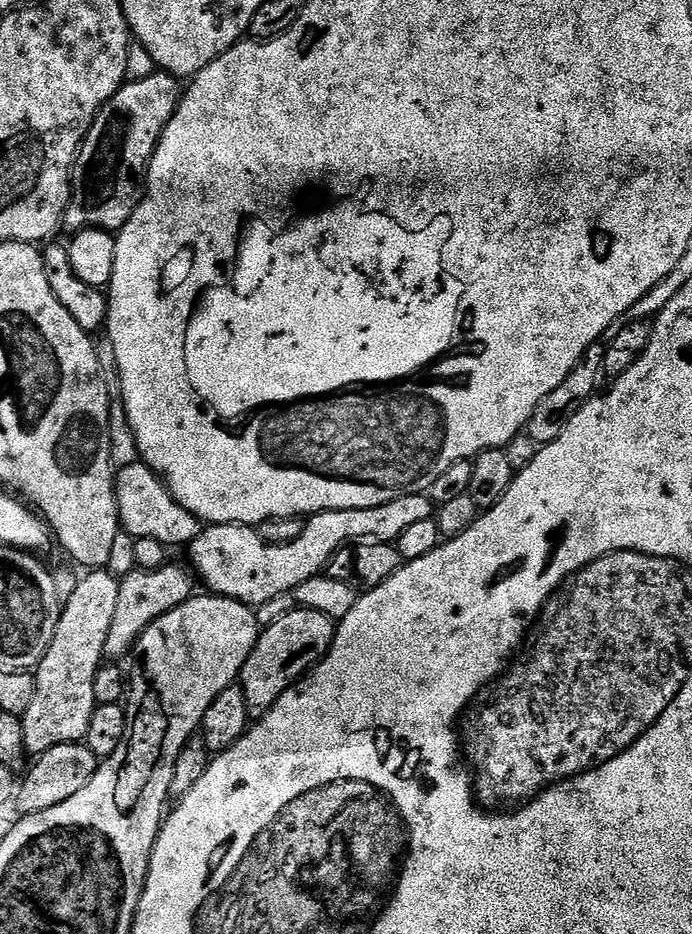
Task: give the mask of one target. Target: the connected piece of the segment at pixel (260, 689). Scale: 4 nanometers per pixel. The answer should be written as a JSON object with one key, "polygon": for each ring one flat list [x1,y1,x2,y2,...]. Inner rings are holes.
{"polygon":[[299,608,261,631,238,677,240,688,246,694,246,706,253,717,263,717,276,705,278,698,286,694,288,688,309,675,313,667,323,660,324,655,332,649,336,625,337,621,318,610]]}

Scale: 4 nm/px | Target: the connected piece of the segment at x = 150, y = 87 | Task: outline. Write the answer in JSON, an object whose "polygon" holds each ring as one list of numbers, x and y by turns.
{"polygon":[[156,70,148,78,141,80,129,79,102,106,102,110,94,118,86,138,80,144,80,152,76,156,76,162,72,165,72,197,68,208,64,212,65,229,75,234,83,228,102,228,113,234,123,228,125,222,134,214,142,199,142,185,146,180,148,164,152,155,156,153,156,147,160,136,166,130,170,118,176,113,176,107,180,104,182,84,177,77,163,70]]}

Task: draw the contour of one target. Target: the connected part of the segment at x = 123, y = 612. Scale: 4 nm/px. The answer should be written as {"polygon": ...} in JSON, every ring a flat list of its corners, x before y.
{"polygon":[[169,562,163,568,137,570,120,580,118,610,114,610,114,619,110,621,110,634,106,634,105,657,120,658,116,656,131,653,135,649,137,640,155,620,192,599,193,573,187,567,175,568,174,564]]}

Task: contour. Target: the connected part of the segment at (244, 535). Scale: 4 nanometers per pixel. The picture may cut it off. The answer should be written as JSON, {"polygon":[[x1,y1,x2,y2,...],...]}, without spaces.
{"polygon":[[419,492,394,498,394,502,386,502,382,506,318,512,307,517,302,534,298,534,294,542,285,544,268,543,250,524,209,524,201,527,198,538,187,545,187,563,194,569,199,583,201,580,211,595,259,606,321,575,341,548,357,542,395,544,402,530,417,522,433,519,433,516,431,495]]}

